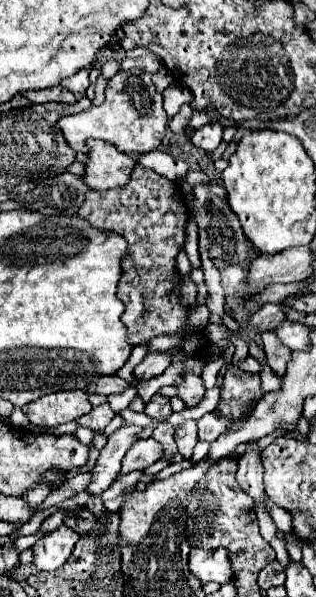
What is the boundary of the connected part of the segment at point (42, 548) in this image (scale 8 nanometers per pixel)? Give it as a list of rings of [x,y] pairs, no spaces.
[[[67,525],[57,527],[55,531],[51,531],[49,535],[45,535],[43,539],[39,539],[33,545],[35,567],[43,569],[43,571],[59,569],[69,559],[77,539],[79,539],[79,535],[71,527],[67,527]]]

